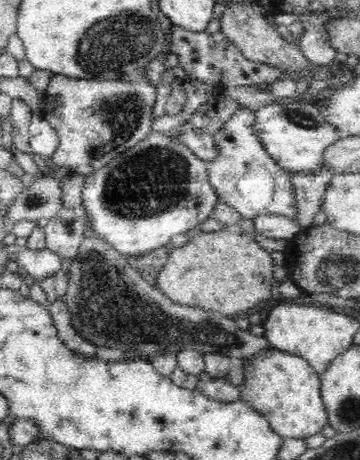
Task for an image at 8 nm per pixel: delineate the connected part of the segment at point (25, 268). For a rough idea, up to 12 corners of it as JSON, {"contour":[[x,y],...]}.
{"contour":[[21,248],[17,268],[40,280],[65,268],[66,262],[48,250]]}

